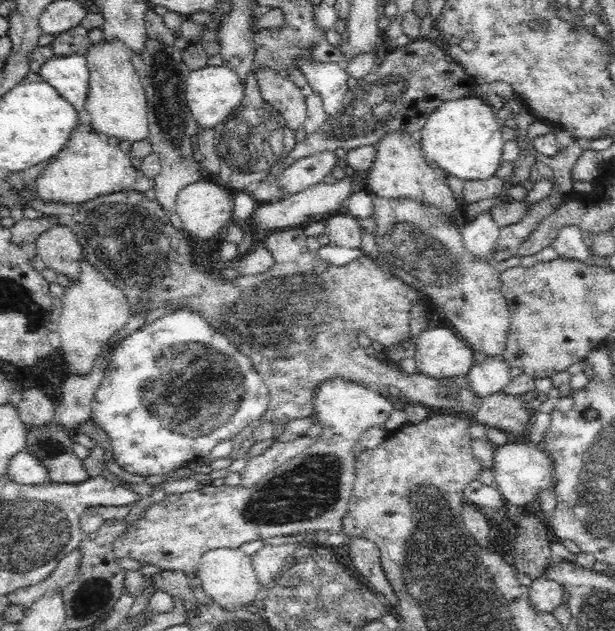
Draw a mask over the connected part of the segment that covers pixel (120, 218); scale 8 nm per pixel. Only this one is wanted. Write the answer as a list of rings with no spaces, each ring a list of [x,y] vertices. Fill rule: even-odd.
[[[31,188],[30,199],[26,202],[44,215],[57,216],[58,224],[69,227],[80,240],[86,259],[105,276],[109,283],[121,288],[129,301],[132,313],[149,313],[170,302],[170,310],[193,309],[199,311],[215,330],[225,335],[234,346],[253,360],[259,377],[265,382],[270,394],[269,408],[265,422],[287,425],[290,421],[314,416],[314,399],[318,387],[331,378],[343,378],[357,382],[365,387],[385,386],[390,390],[403,392],[407,400],[419,405],[448,409],[454,407],[461,415],[469,415],[475,424],[487,428],[500,429],[510,440],[527,440],[535,411],[522,396],[499,392],[487,398],[478,398],[471,391],[466,376],[453,376],[434,380],[423,373],[407,375],[403,370],[387,361],[369,356],[365,348],[358,345],[357,334],[365,334],[371,341],[384,347],[397,345],[410,338],[411,308],[419,298],[417,290],[405,284],[395,271],[377,267],[372,259],[361,255],[343,266],[337,266],[319,257],[317,251],[307,248],[308,236],[303,228],[277,229],[261,240],[271,252],[275,263],[266,271],[256,275],[238,275],[232,280],[224,280],[203,272],[193,262],[191,238],[177,230],[169,221],[169,212],[152,197],[150,193],[121,191],[96,196],[82,203],[45,203]]]

